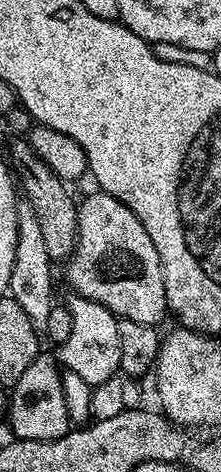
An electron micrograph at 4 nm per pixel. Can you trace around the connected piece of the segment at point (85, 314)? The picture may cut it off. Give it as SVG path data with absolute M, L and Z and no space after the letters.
M71 295L69 299L72 334L68 334L66 341L57 349L58 356L67 369L80 374L80 378L84 378L84 382L88 382L91 386L97 386L106 379L119 375L120 372L119 317L114 316L112 310L83 296Z

